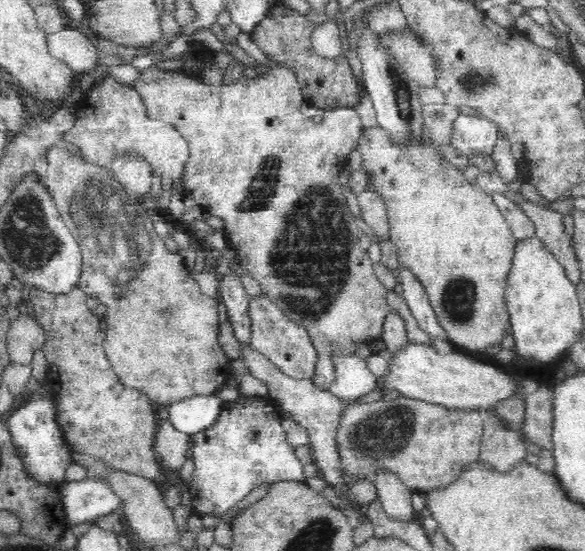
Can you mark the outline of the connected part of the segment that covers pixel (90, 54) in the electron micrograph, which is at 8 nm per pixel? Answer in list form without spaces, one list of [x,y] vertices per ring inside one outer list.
[[[66,26],[56,34],[49,34],[47,36],[48,50],[53,58],[63,61],[73,73],[84,73],[93,70],[100,65],[99,50],[95,41],[91,37],[85,36],[79,29],[71,29]]]

